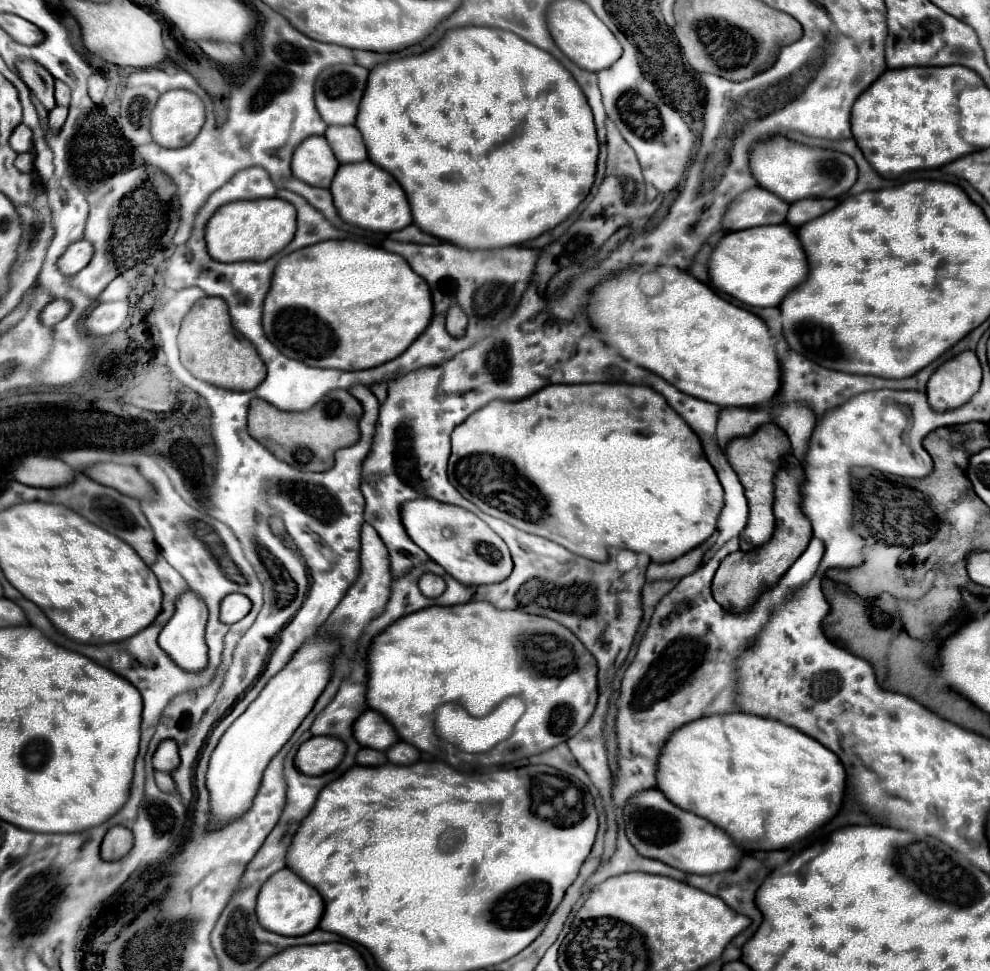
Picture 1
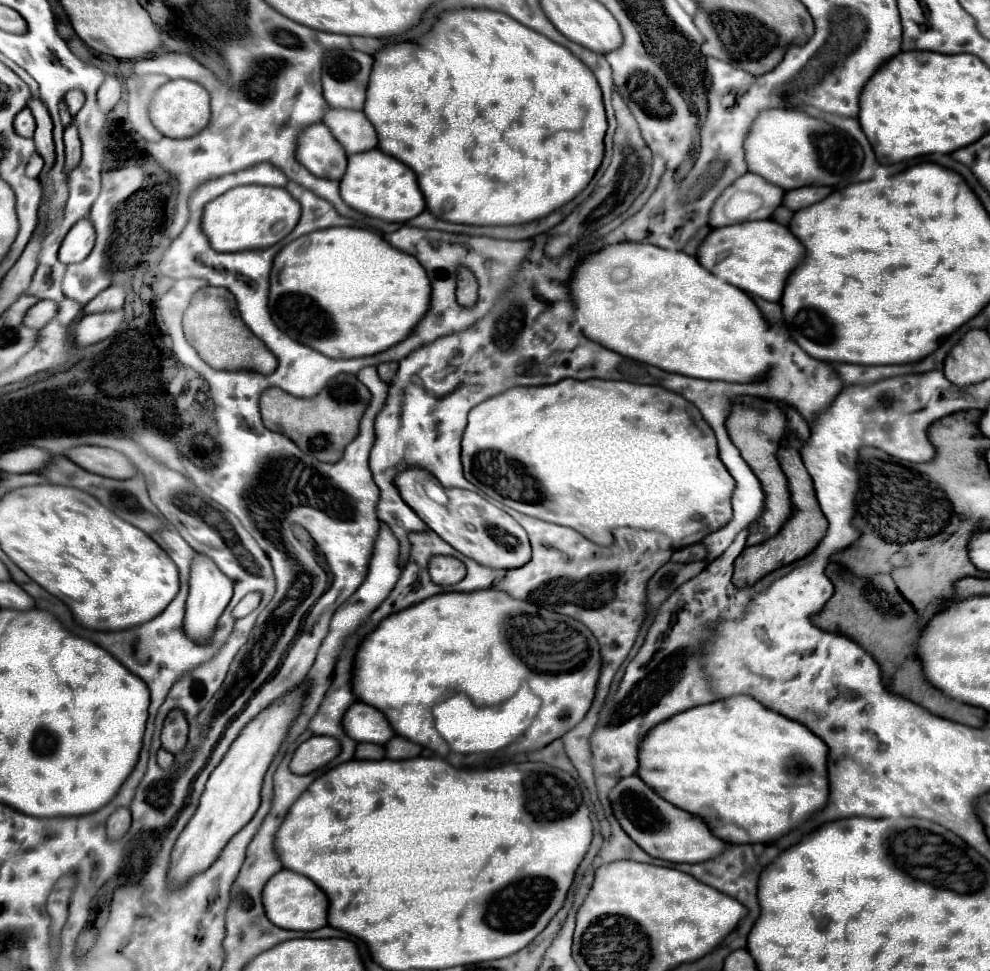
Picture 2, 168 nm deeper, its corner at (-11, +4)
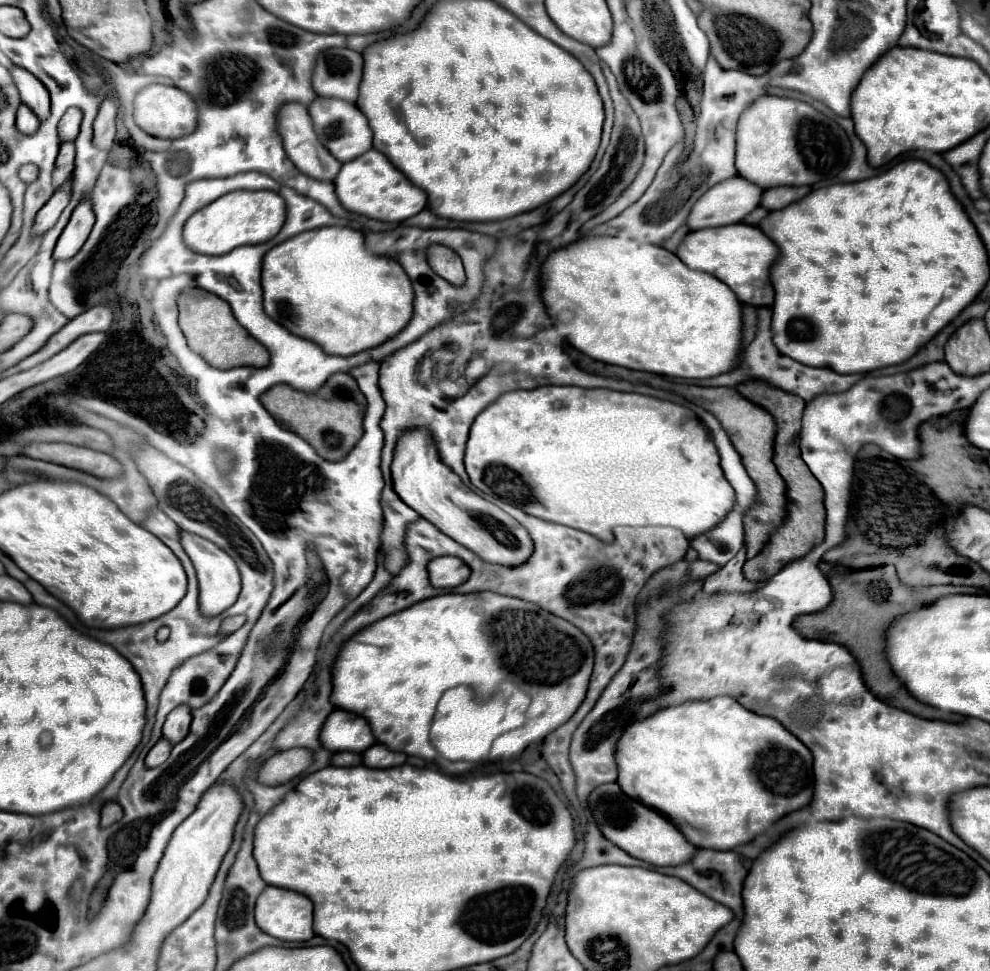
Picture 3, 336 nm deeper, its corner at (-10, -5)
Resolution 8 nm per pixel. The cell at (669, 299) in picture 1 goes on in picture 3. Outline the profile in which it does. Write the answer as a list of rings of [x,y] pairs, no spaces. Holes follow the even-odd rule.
[[[619,237],[581,239],[581,241],[577,241],[577,243],[569,245],[569,247],[553,251],[547,257],[547,261],[543,265],[541,285],[543,285],[543,303],[545,303],[553,323],[563,329],[565,339],[575,349],[579,349],[581,353],[585,353],[585,355],[589,355],[589,357],[593,357],[597,361],[627,367],[627,369],[635,369],[635,371],[649,371],[649,373],[675,377],[675,379],[709,379],[709,377],[717,377],[717,375],[729,373],[729,371],[739,367],[737,357],[741,357],[741,351],[743,351],[743,311],[741,311],[741,301],[717,277],[713,277],[709,273],[689,269],[675,253],[669,253],[663,247],[649,245],[649,243],[639,243],[639,241],[631,241],[631,239],[619,239]]]

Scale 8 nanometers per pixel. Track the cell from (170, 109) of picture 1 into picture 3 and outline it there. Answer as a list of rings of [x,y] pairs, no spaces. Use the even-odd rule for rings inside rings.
[[[149,85],[135,97],[135,123],[149,135],[161,139],[181,139],[197,129],[197,105],[189,93],[169,85]]]

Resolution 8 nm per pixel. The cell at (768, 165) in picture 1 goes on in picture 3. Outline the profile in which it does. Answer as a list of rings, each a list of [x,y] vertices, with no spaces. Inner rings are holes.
[[[763,95],[743,111],[737,123],[737,159],[735,167],[741,177],[759,187],[793,187],[793,185],[833,185],[845,169],[851,155],[851,143],[845,131],[811,105]]]

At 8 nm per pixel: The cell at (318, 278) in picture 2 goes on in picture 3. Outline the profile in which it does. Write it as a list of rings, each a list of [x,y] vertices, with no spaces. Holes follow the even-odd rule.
[[[321,227],[305,231],[273,247],[263,259],[261,283],[265,313],[293,335],[321,345],[327,355],[347,357],[379,347],[385,339],[401,333],[405,323],[413,317],[413,285],[409,283],[405,269],[391,257],[371,253],[365,245],[363,233],[351,227]]]

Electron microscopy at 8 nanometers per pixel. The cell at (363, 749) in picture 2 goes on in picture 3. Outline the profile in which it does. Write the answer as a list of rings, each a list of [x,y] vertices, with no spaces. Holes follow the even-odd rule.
[[[335,753],[333,755],[333,765],[341,765],[341,767],[361,765],[361,755],[357,755],[357,753]]]

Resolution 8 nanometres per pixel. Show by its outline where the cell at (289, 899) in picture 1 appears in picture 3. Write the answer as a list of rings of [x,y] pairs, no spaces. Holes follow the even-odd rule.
[[[273,885],[265,887],[265,891],[259,895],[255,905],[255,921],[267,935],[273,935],[283,941],[309,941],[311,937],[315,937],[313,903],[309,897],[297,891],[289,891],[289,889],[281,889]]]

